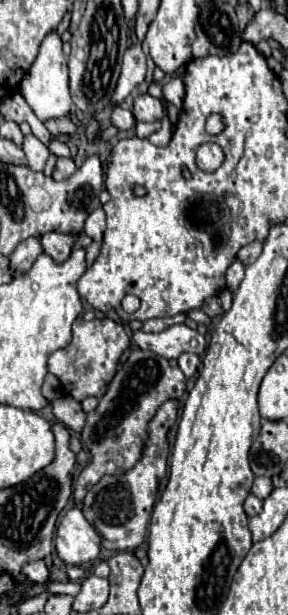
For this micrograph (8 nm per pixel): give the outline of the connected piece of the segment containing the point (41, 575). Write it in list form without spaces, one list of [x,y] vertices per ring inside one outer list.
[[[43,560],[33,562],[31,566],[27,564],[23,572],[25,572],[25,574],[29,574],[29,580],[33,580],[33,582],[37,582],[37,584],[43,584],[43,582],[47,582],[47,580],[49,580],[49,570],[47,570],[47,566],[45,566],[45,562],[43,562]]]

